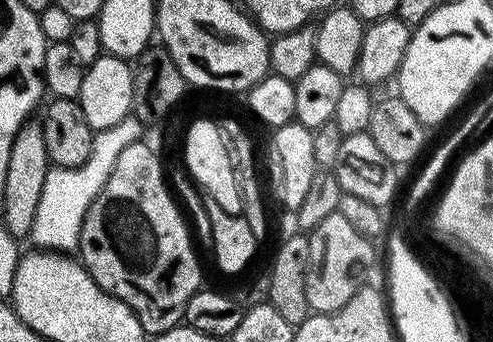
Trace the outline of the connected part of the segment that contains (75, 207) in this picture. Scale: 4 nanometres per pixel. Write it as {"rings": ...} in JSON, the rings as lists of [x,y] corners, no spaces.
{"rings":[[[124,117],[115,127],[98,129],[94,132],[91,143],[91,155],[87,155],[87,163],[74,169],[50,168],[47,183],[43,183],[43,199],[39,199],[39,211],[35,211],[35,227],[31,234],[36,248],[41,251],[73,251],[81,238],[81,224],[91,207],[91,203],[103,191],[107,179],[111,179],[111,171],[115,171],[115,159],[123,155],[131,143],[142,140],[143,122],[138,117]]]}

